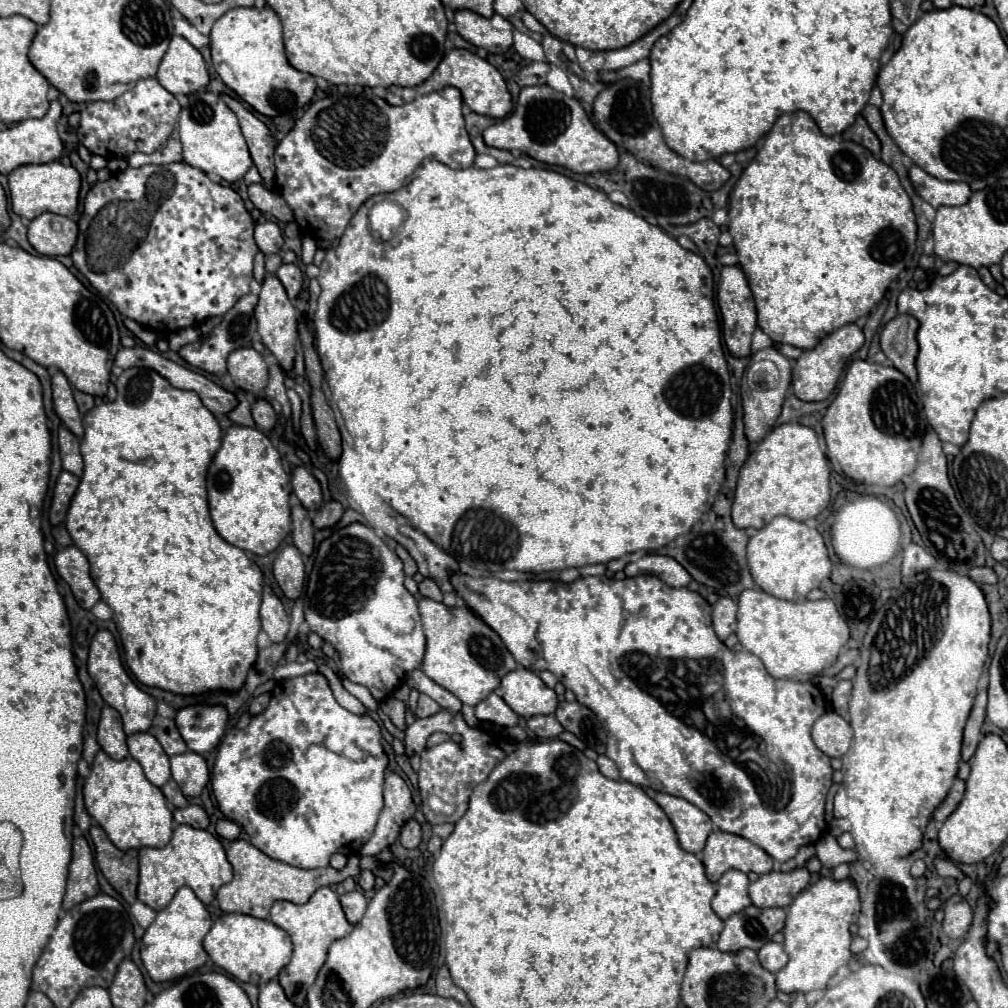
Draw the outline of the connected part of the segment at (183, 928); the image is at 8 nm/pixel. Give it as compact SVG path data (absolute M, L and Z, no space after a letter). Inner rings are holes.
M181 887L173 901L157 913L157 919L145 931L141 939L141 959L155 983L165 983L187 975L189 971L199 969L207 961L207 953L203 949L203 937L211 929L211 917L205 905L195 897L189 887Z

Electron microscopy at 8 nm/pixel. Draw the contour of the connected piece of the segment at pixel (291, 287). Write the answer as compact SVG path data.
M291 263L291 265L281 265L277 269L277 279L283 283L289 299L295 299L297 293L301 291L301 283L303 283L303 275L301 275L301 269Z

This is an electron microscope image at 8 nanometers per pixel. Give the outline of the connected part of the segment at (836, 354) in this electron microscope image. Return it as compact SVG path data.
M851 323L851 325L845 325L837 331L833 331L831 335L827 335L815 349L803 351L801 357L793 363L793 377L791 377L793 395L801 401L823 401L823 399L827 399L835 391L845 363L863 345L863 341L865 341L863 331Z

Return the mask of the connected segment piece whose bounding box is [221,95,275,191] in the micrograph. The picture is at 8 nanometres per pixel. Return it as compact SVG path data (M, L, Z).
M221 95L221 97L235 111L235 115L239 117L241 131L245 135L251 159L253 159L255 167L259 169L259 175L263 177L263 185L267 189L275 191L275 141L273 141L267 125L263 121L259 121L251 111L247 111L239 101L235 101L227 95Z

